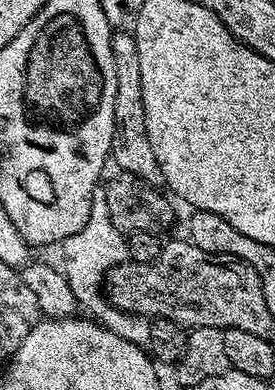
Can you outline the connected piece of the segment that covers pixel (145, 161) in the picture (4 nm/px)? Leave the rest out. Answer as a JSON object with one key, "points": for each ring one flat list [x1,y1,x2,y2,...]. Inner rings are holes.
{"points":[[112,33,113,68,117,76,117,96,113,96,113,140,111,158,121,164,124,174,132,174,156,188,164,185,163,173,157,164,149,132,145,128,145,96,141,96,141,60,137,60,134,33]]}

